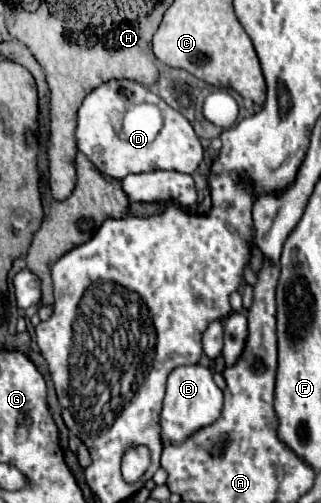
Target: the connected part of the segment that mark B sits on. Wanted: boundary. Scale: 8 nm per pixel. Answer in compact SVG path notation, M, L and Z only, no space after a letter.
M200 364L178 366L170 372L168 384L166 384L164 408L160 416L162 438L174 444L180 444L202 426L212 424L220 416L220 410L222 410L222 390L214 384L212 372Z

